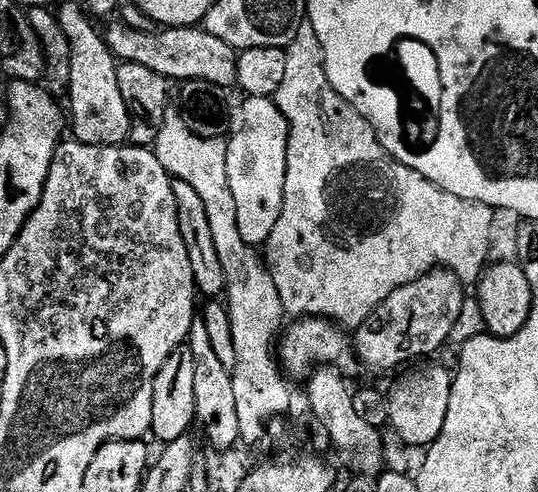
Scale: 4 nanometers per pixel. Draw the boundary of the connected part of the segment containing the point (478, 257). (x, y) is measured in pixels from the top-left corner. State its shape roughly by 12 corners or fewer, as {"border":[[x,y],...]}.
{"border":[[310,25],[266,265],[289,315],[361,326],[430,270],[479,283],[491,206],[382,148]]}

